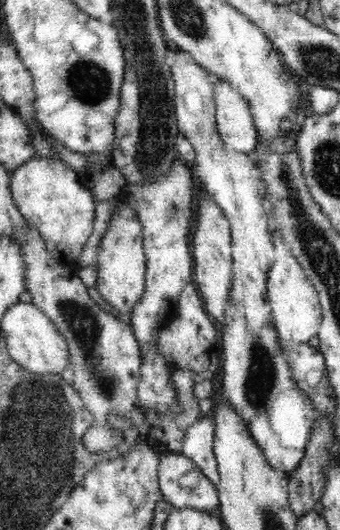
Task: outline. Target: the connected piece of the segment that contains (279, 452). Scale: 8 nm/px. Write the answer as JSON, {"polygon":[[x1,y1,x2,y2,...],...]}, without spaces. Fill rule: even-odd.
{"polygon":[[179,48,175,50,171,71,175,84,177,127,195,151,193,171,196,178,230,221,232,235,233,290,227,320,217,323,223,352,218,386,229,407,248,425,271,468,289,478,305,456,316,412,312,401,305,398,292,378,268,304,267,276,274,243,260,172,249,154,228,150,218,132,214,101,216,77,208,75,190,53]]}

